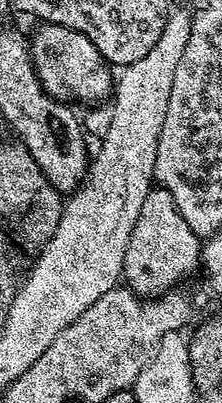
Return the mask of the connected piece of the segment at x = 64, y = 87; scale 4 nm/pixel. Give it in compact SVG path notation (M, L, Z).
M40 22L35 36L30 36L29 50L31 61L35 66L37 77L43 82L45 93L55 99L75 101L71 99L103 99L112 94L113 71L107 60L97 53L97 45L85 37L85 33L77 33L65 25Z

